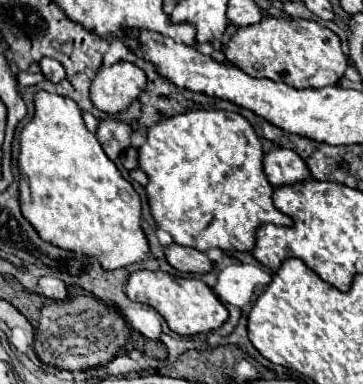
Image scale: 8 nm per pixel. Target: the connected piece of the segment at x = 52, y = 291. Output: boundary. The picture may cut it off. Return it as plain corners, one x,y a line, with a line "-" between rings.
45,275
39,279
39,287
41,287
41,295
43,297
49,297
53,301
65,301
65,297
69,295
67,291
67,285
57,279
57,277
51,277
51,275

